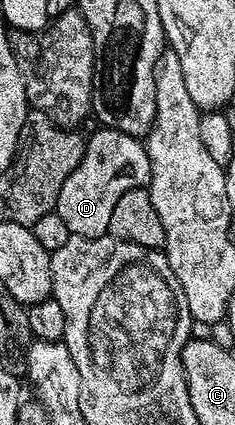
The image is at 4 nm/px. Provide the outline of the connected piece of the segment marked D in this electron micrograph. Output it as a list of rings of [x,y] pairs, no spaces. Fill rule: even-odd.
[[[97,127],[85,142],[85,160],[81,162],[76,173],[67,175],[67,183],[59,191],[56,212],[63,223],[67,223],[70,234],[75,237],[104,237],[108,234],[111,223],[111,211],[123,195],[123,191],[140,189],[149,184],[149,150],[144,140],[127,135],[122,129]]]

